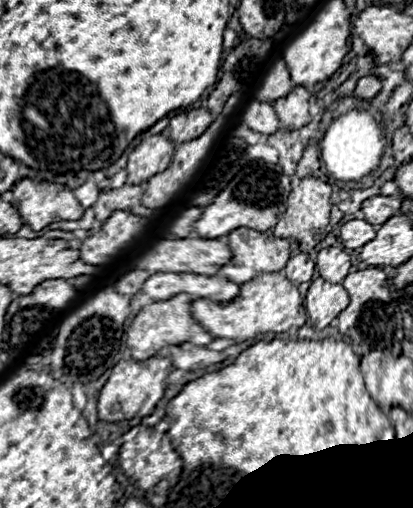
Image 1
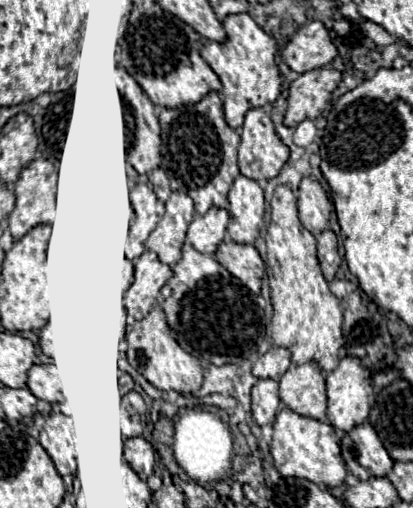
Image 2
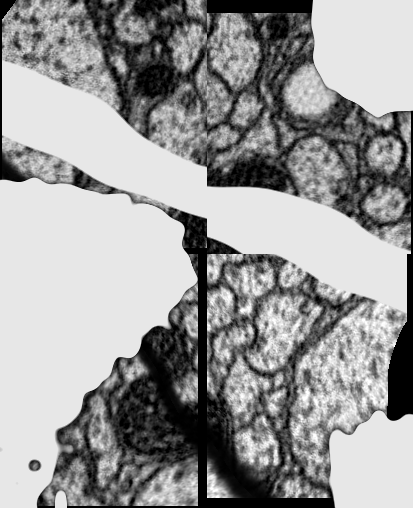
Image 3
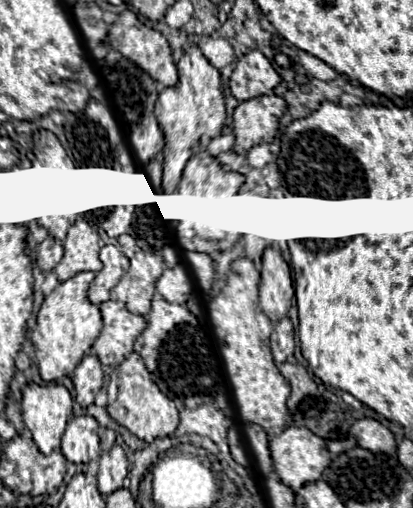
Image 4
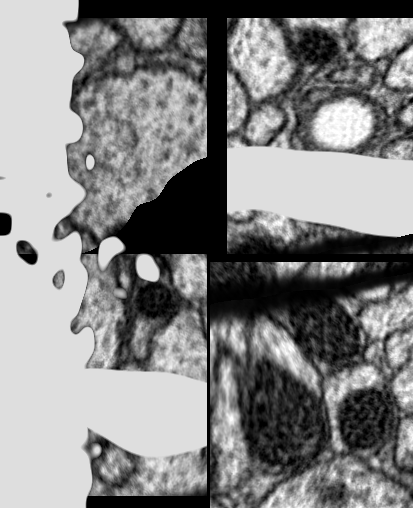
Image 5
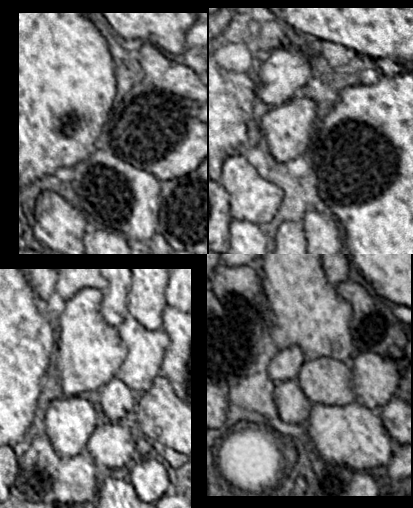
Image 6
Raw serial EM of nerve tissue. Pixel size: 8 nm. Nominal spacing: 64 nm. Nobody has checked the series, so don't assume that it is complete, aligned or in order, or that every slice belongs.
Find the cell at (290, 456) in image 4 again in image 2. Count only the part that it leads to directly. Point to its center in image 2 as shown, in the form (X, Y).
(351, 391)

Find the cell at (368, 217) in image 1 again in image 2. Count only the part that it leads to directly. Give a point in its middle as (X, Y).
(138, 452)

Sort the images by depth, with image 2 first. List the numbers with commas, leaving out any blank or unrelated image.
2, 4, 5, 6, 3, 1

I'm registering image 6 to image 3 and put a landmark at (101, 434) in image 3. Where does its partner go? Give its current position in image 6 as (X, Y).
(183, 79)

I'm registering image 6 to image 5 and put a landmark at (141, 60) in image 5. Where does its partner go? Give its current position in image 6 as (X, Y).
(42, 400)

